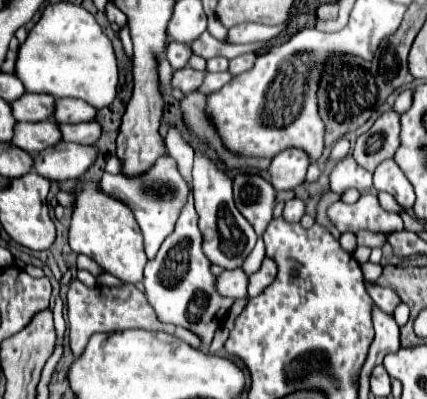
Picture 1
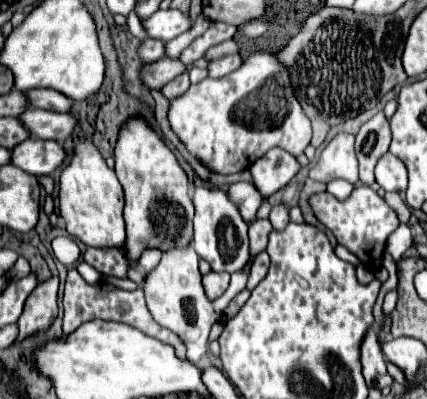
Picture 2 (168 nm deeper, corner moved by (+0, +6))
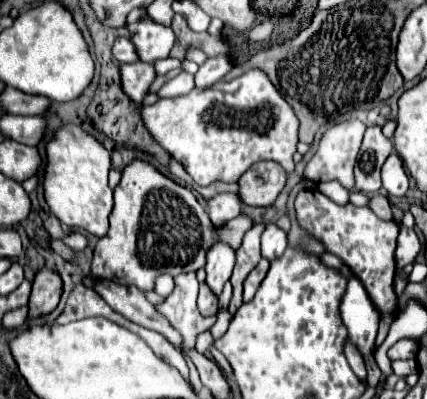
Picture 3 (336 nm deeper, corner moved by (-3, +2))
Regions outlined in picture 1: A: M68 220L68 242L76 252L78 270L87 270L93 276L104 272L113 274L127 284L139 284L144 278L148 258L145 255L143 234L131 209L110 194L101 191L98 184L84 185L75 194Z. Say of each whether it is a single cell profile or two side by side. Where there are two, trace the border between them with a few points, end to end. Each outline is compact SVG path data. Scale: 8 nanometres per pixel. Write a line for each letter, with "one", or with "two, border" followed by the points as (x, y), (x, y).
A: two, border (78, 255), (88, 255), (104, 271)

